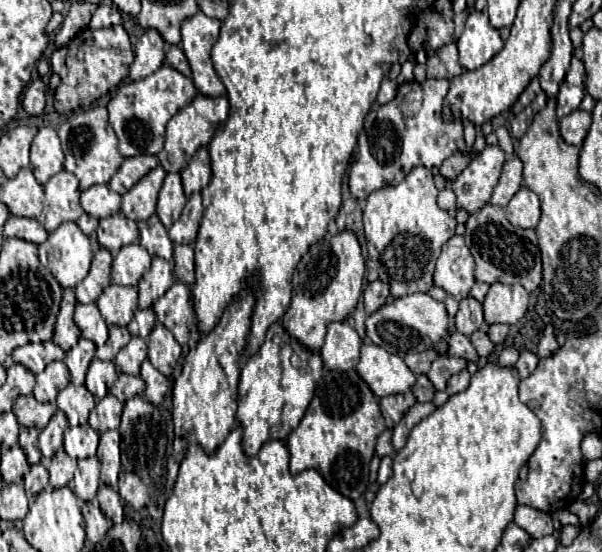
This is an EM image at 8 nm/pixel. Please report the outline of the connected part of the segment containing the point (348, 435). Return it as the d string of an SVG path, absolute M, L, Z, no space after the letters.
M325 370L317 382L315 396L299 422L299 426L287 436L287 448L291 454L289 470L299 474L303 470L317 470L329 486L339 490L339 468L341 468L341 494L357 500L369 482L369 462L375 454L377 436L385 430L385 420L379 410L379 398L359 378L355 370L333 372Z

